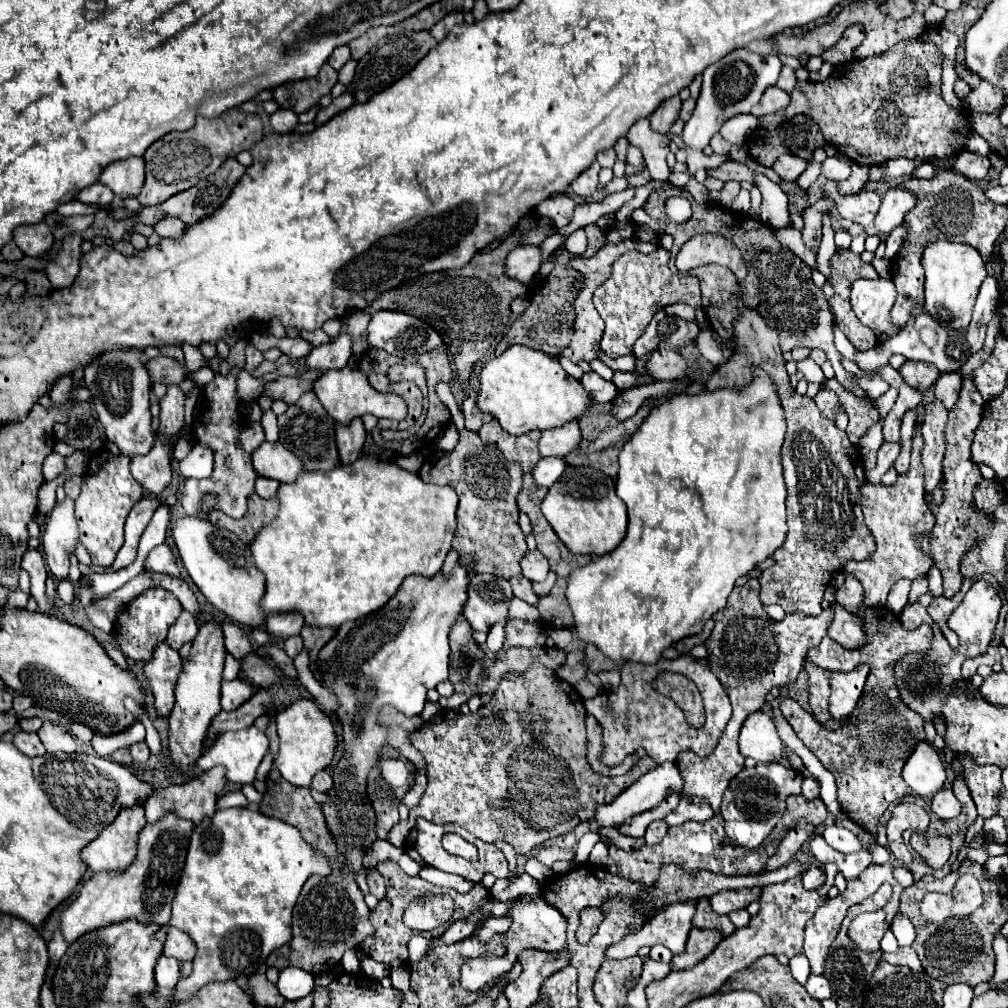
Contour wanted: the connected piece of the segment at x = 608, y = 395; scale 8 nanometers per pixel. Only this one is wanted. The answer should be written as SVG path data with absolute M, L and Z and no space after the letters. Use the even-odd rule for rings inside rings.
M586 372L582 378L580 378L582 386L590 392L592 400L596 404L606 404L606 402L612 402L616 396L618 396L618 390L612 382L600 378L596 372Z

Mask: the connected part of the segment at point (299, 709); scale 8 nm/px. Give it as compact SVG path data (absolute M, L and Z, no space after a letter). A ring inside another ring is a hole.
M300 698L288 708L280 710L276 714L276 724L278 724L278 736L280 736L280 752L274 764L280 770L284 780L288 780L294 786L308 788L312 782L312 776L328 768L334 758L334 752L338 746L334 724L314 704L314 700L308 700L308 698Z

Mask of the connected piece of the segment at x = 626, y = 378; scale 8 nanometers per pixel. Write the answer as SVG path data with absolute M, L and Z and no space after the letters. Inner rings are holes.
M616 372L616 374L612 376L612 382L618 386L620 392L624 392L624 390L636 386L638 380L640 380L640 376L634 374L634 372Z

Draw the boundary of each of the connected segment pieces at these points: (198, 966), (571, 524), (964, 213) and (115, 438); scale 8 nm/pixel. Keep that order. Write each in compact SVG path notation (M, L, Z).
M248 808L216 810L212 818L204 818L192 832L186 864L180 874L180 884L176 886L176 900L172 900L170 926L186 932L198 946L194 970L170 992L174 998L172 1002L192 996L208 982L254 974L276 948L292 940L292 910L304 882L312 874L328 876L330 872L328 856L320 850L316 852L296 828L282 820L266 818L264 814Z
M568 466L564 470L564 476L548 490L548 496L542 502L542 514L574 554L608 554L626 536L626 504L618 500L614 480L600 470L586 466Z
M942 170L934 180L910 178L902 182L902 186L918 196L918 204L904 218L904 222L908 224L908 234L894 258L896 270L892 280L896 284L898 298L892 308L892 322L898 328L904 326L904 320L908 320L912 304L920 304L924 300L924 270L920 260L926 244L936 240L970 244L980 252L984 262L990 262L990 254L994 252L994 238L998 238L998 230L1004 230L1004 218L1002 218L1004 206L992 204L992 200L988 200L988 196L984 194L984 190L962 174L956 174L952 170Z
M140 350L106 352L84 368L84 382L92 394L104 432L128 458L148 454L156 442L156 432L152 432L150 426L150 378L140 356Z

